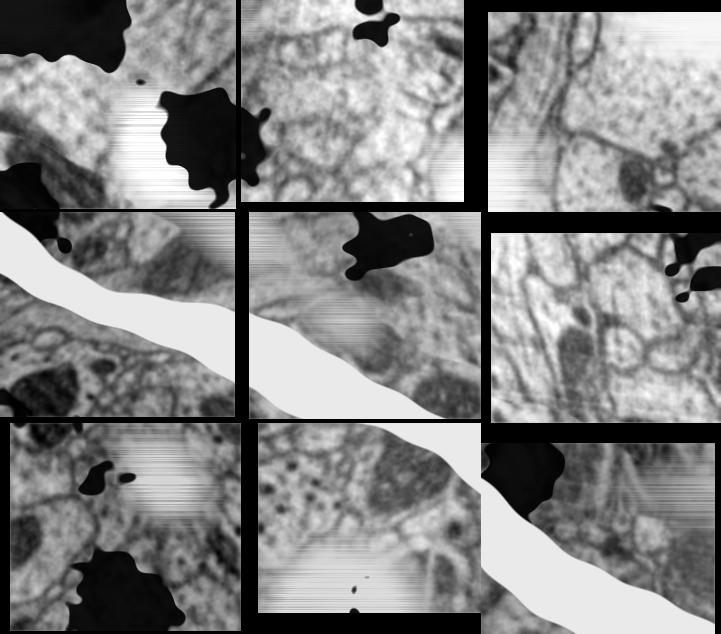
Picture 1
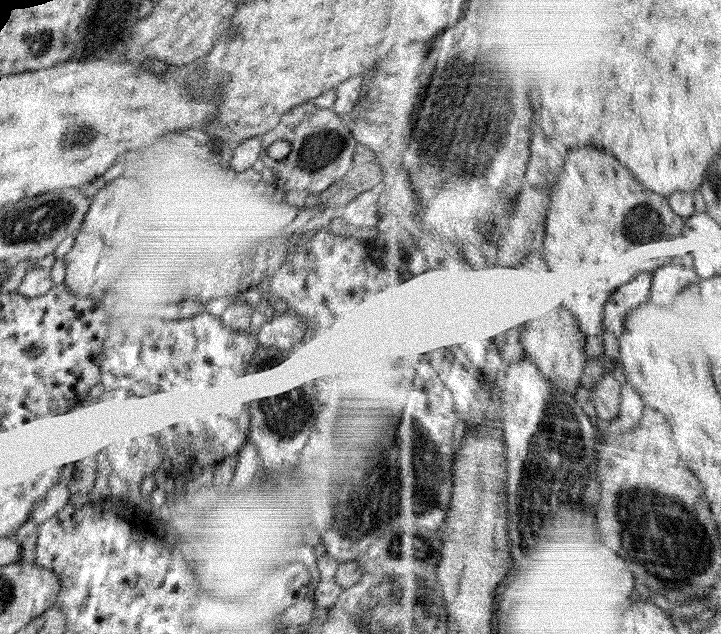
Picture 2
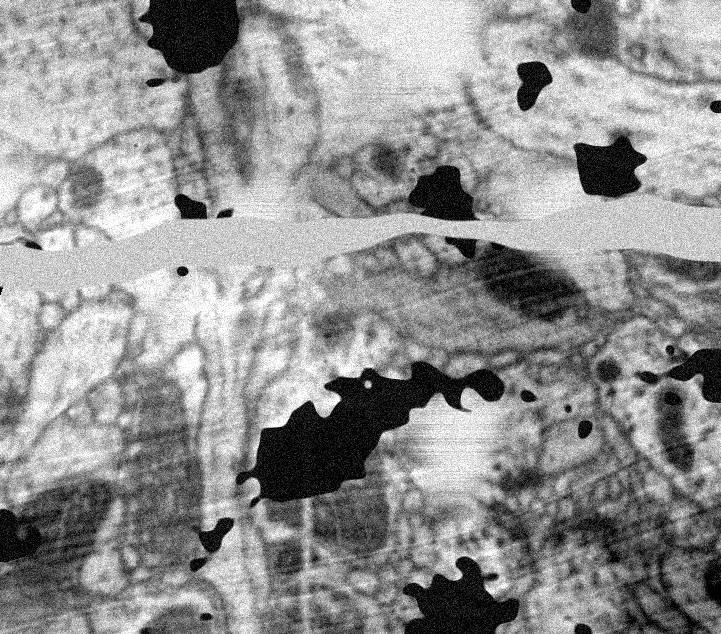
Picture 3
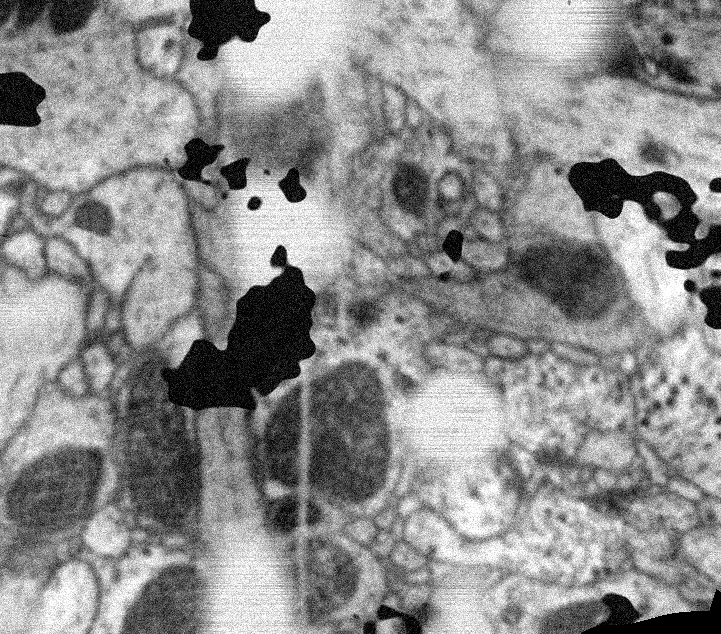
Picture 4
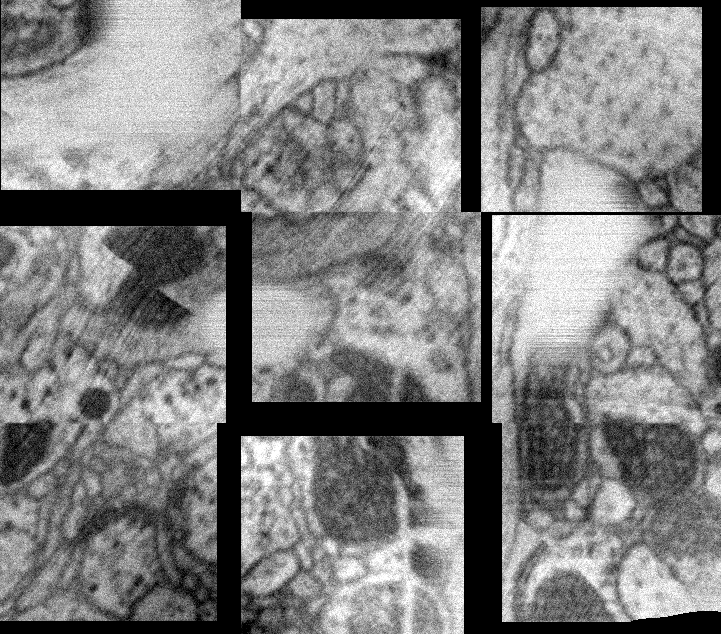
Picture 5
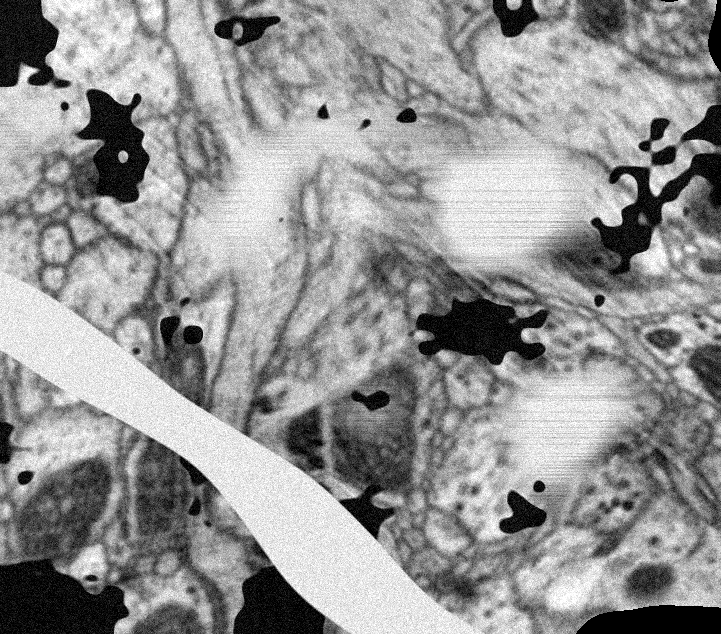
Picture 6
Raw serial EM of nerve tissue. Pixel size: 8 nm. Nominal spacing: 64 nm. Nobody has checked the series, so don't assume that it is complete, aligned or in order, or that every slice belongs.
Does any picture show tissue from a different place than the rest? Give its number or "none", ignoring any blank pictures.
none

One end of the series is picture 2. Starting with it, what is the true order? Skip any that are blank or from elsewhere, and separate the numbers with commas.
2, 4, 3, 5, 6, 1

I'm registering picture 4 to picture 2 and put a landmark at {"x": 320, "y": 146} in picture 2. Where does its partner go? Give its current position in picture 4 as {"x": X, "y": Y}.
{"x": 409, "y": 186}

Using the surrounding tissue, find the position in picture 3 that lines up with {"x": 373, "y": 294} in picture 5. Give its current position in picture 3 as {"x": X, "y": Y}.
{"x": 343, "y": 356}

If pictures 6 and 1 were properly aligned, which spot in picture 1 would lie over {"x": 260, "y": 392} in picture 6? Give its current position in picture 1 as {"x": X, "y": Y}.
{"x": 510, "y": 376}

